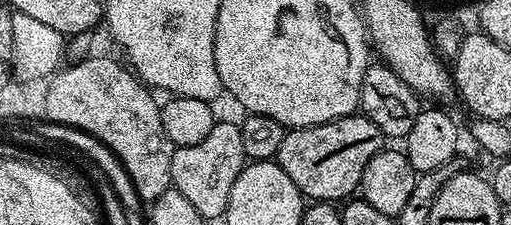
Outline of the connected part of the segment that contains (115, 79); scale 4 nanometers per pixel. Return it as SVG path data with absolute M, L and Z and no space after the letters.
M90 56L81 61L74 61L69 67L60 69L54 76L56 81L49 92L44 117L50 122L58 122L60 126L73 126L77 130L90 134L98 142L103 143L119 161L133 181L133 187L142 203L152 204L157 198L171 189L171 156L174 145L167 140L167 132L163 132L161 107L154 91L146 86L128 65L116 62L113 58L96 58Z

